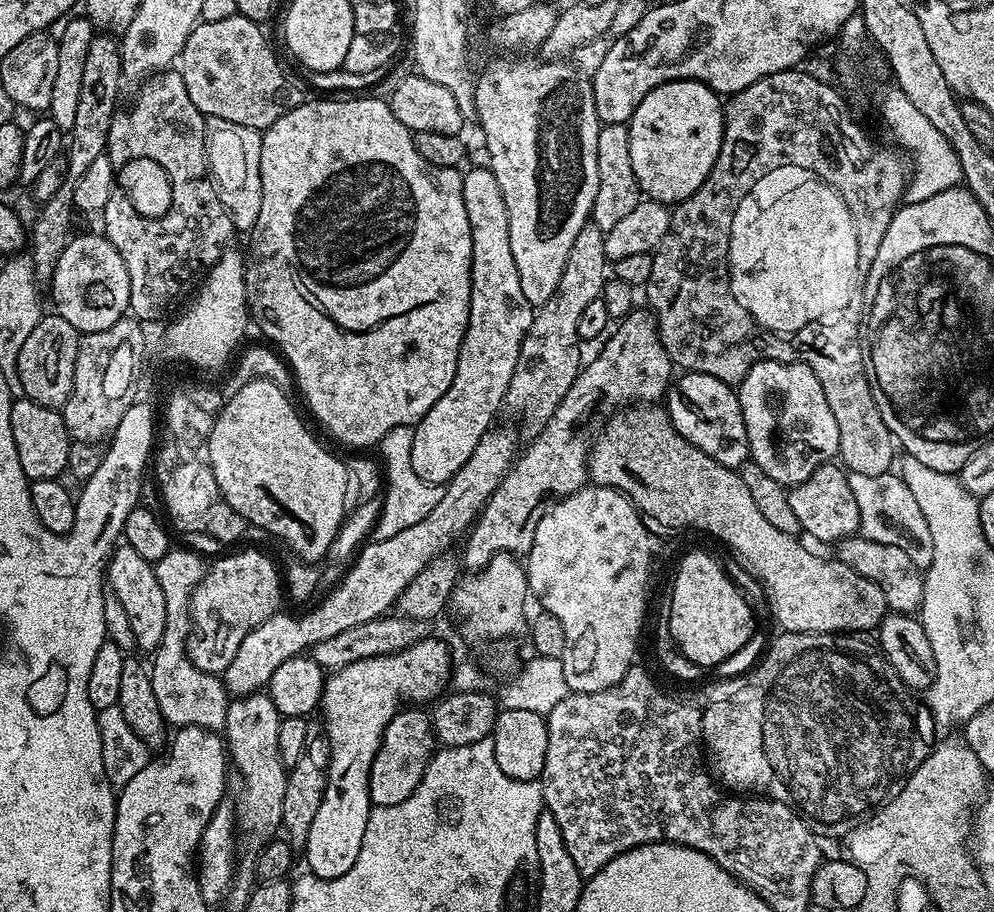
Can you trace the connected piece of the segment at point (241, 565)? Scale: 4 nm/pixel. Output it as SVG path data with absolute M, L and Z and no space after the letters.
M236 552L221 560L211 561L204 577L192 590L192 622L194 631L188 638L188 657L194 666L203 672L222 674L242 638L250 634L266 618L270 618L281 607L282 572L264 552Z

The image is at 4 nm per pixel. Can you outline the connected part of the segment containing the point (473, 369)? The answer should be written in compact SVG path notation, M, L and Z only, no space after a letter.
M487 166L472 168L463 173L464 185L462 194L466 202L466 218L470 218L470 234L472 235L472 289L470 290L470 318L466 326L466 334L462 338L462 346L458 354L458 370L454 370L454 382L450 382L450 390L430 406L430 410L415 425L410 446L410 466L414 466L414 474L427 484L447 485L448 481L466 466L466 458L474 454L474 446L482 442L482 438L493 427L492 419L496 411L504 404L504 395L510 386L510 378L514 378L514 366L518 366L518 350L522 350L522 342L532 325L534 309L526 302L526 294L522 294L522 285L518 282L518 266L514 266L514 253L510 251L510 222L506 202L502 198L502 190L498 190L498 178L494 178L492 169Z

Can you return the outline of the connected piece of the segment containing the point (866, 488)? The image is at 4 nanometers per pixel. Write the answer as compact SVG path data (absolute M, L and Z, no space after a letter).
M848 472L848 481L854 502L858 502L859 535L874 542L886 542L886 546L898 546L898 550L910 554L910 562L914 562L914 566L921 570L928 568L934 558L934 538L930 534L930 526L926 526L926 514L922 514L918 501L904 479L892 472L877 476Z

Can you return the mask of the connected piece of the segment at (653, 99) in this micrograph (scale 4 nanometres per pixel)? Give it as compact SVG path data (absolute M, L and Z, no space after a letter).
M697 80L666 82L650 90L650 94L638 102L638 110L634 110L627 126L630 134L630 162L634 162L634 174L640 183L641 193L660 204L675 206L690 198L694 190L702 186L718 158L724 137L724 104L717 93Z

